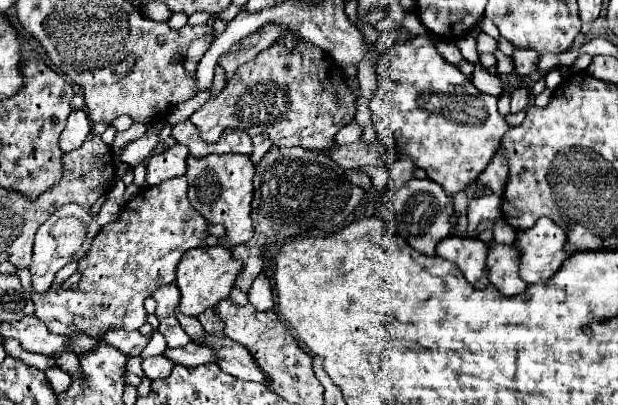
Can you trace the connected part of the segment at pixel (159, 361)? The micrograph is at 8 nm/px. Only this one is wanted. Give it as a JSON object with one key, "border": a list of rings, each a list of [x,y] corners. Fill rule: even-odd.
{"border":[[[151,356],[151,358],[145,358],[143,360],[143,372],[147,378],[151,380],[157,380],[157,378],[167,378],[173,370],[173,362],[165,356]]]}

